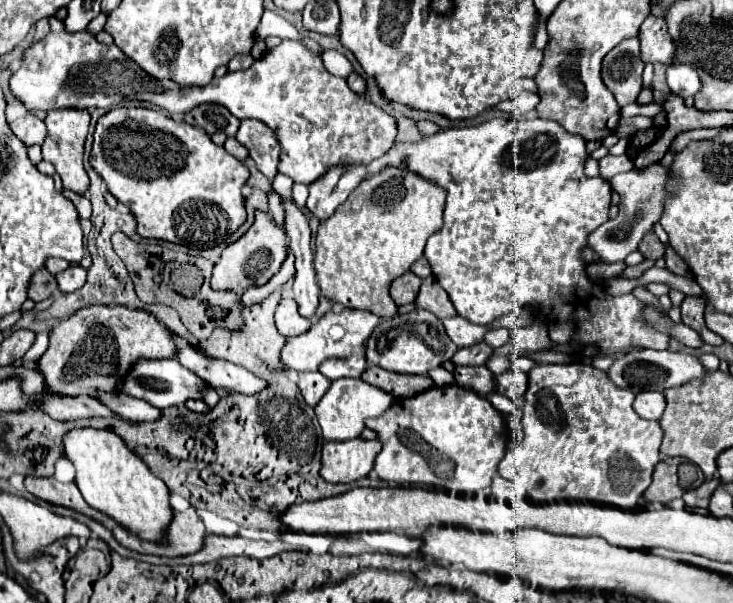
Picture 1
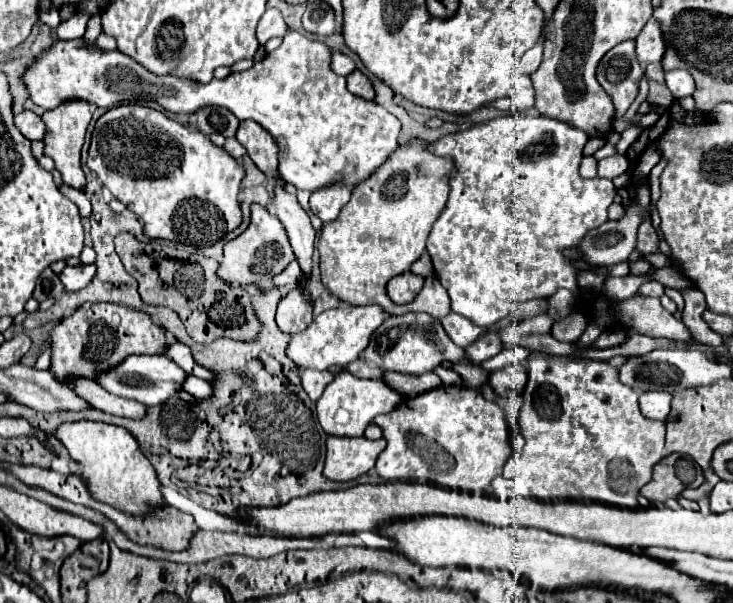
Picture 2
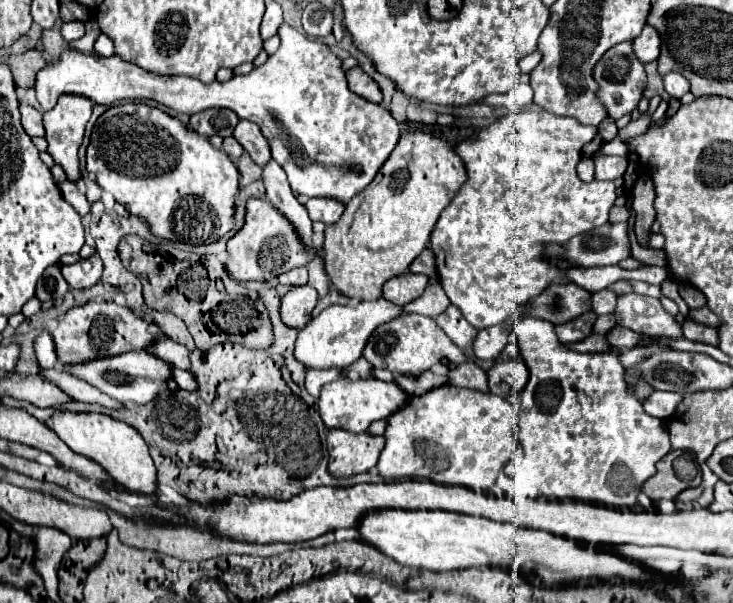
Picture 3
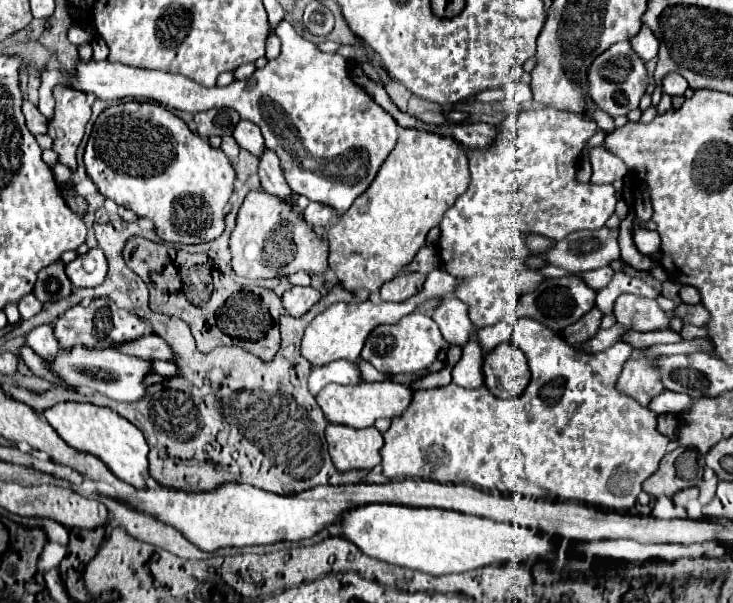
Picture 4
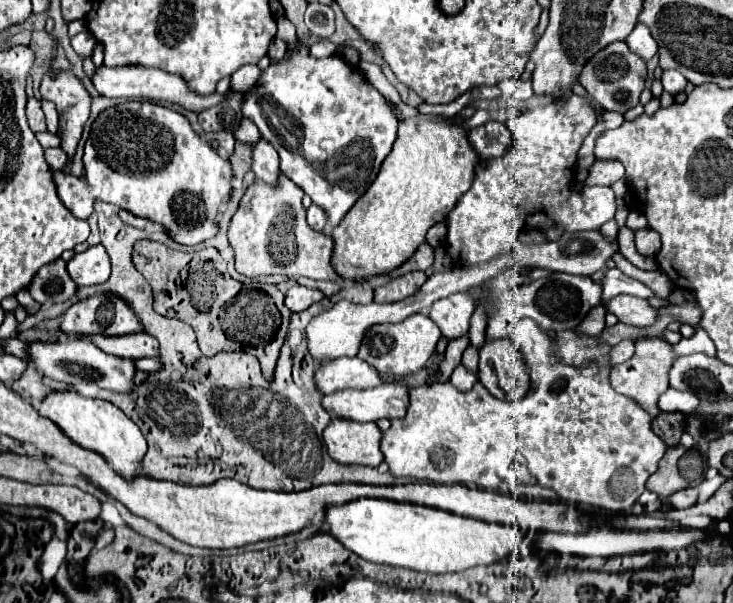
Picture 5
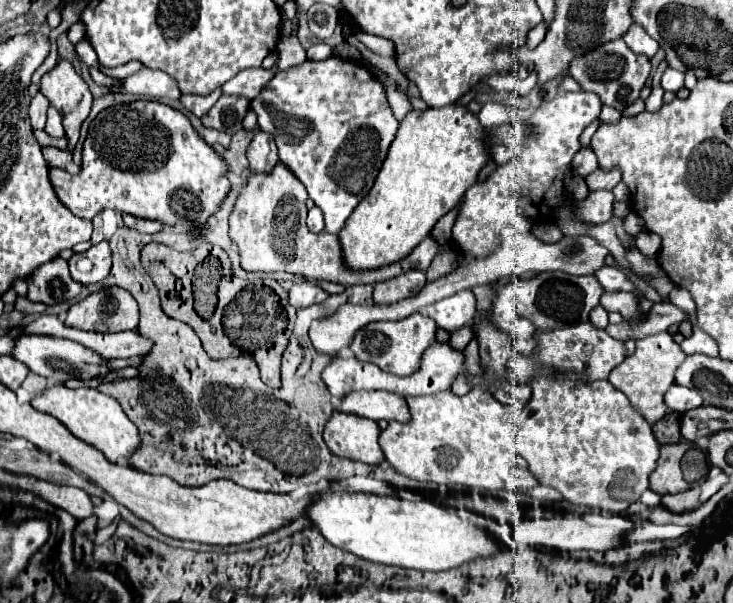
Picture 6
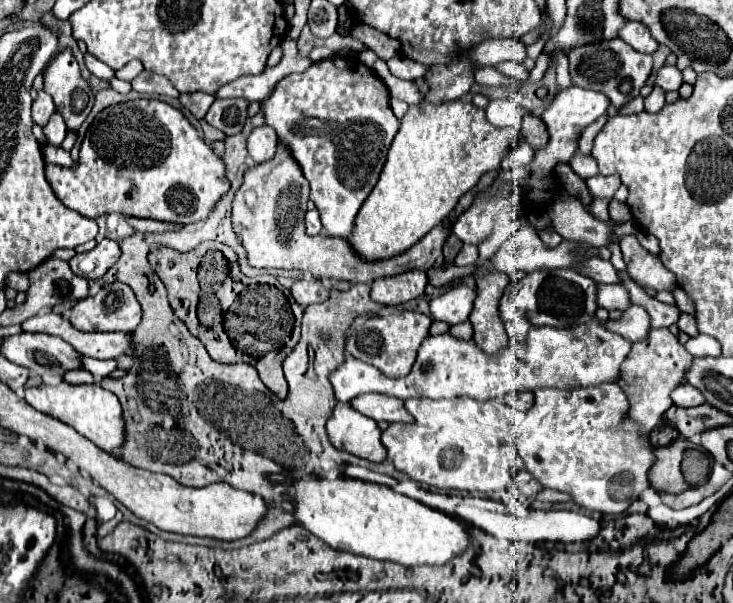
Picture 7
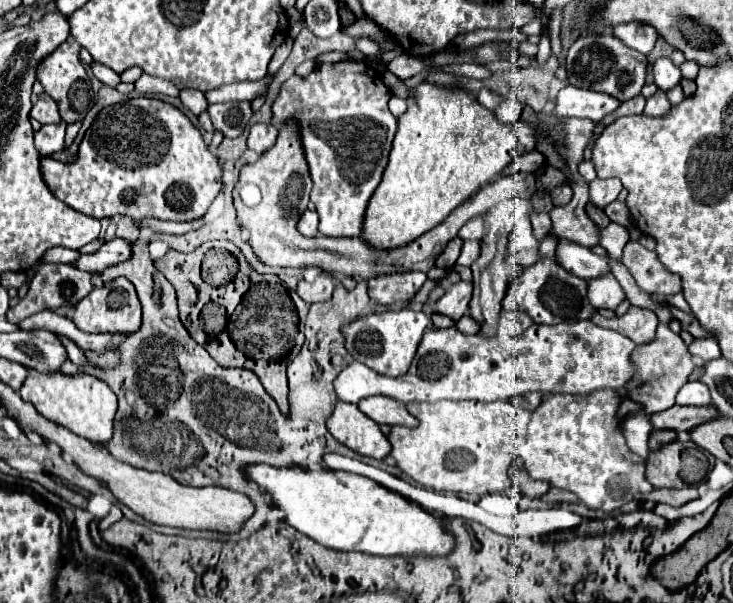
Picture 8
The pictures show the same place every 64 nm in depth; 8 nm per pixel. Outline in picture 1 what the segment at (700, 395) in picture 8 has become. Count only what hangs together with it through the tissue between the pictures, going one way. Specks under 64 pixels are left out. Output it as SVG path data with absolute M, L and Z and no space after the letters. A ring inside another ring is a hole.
M640 392L634 400L634 410L646 420L660 420L666 408L666 396L662 392Z

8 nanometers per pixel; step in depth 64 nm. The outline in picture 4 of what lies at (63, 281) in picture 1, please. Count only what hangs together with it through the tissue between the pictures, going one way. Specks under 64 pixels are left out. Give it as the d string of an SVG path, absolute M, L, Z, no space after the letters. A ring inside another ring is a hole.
M92 248L66 264L66 276L76 288L98 286L106 280L106 256L102 248Z

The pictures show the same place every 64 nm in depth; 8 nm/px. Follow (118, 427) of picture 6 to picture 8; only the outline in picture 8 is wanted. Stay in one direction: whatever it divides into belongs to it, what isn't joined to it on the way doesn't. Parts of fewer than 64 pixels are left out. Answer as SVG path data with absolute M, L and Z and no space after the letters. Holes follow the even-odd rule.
M30 370L26 382L20 388L20 396L24 402L30 402L44 418L58 422L58 426L66 426L90 442L104 444L112 438L112 418L118 406L116 394L110 390L110 386L106 386L106 382L96 376L84 372L74 376L64 372L38 374L36 370Z

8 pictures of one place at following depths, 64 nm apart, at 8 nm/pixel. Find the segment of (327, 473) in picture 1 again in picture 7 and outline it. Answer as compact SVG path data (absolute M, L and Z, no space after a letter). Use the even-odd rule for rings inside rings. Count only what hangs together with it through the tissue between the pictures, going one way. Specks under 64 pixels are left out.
M336 404L326 430L336 448L372 462L382 462L386 458L386 446L382 446L378 424L358 414L348 404Z

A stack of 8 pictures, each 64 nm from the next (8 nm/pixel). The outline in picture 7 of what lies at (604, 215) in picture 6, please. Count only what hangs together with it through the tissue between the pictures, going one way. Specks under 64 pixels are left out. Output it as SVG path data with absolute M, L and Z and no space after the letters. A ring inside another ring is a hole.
M594 200L592 202L592 206L590 206L590 212L592 212L592 216L596 216L598 220L604 220L604 222L608 222L610 218L608 218L608 200Z

